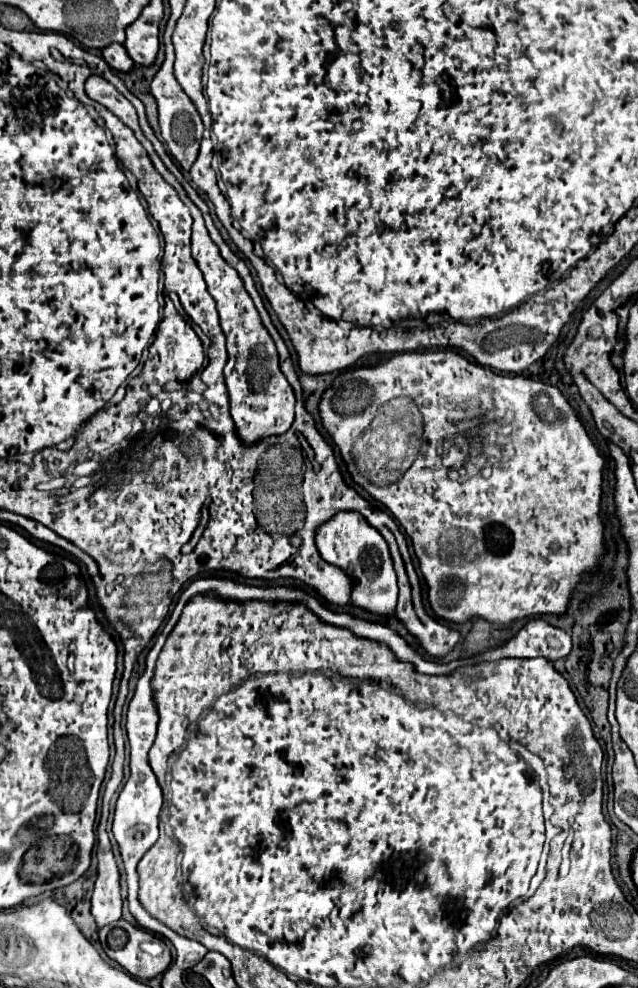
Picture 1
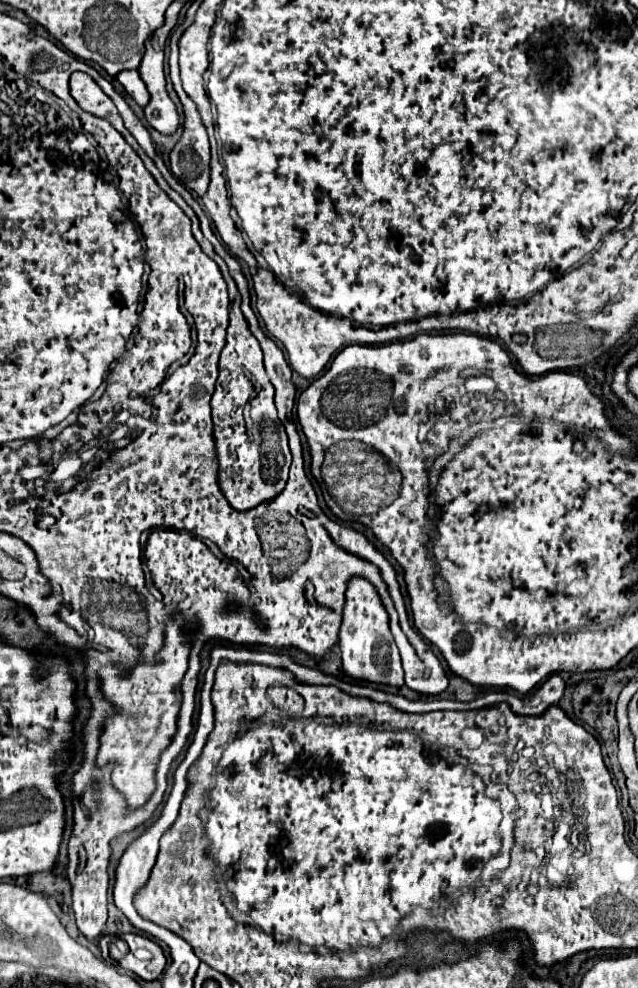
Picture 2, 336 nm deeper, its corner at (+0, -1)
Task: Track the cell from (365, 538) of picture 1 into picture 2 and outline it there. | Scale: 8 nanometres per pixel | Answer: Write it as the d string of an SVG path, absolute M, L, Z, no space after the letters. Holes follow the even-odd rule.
M354 576L348 580L344 616L342 616L338 638L340 638L340 650L342 650L342 664L350 676L376 682L376 684L380 682L392 684L392 686L404 684L400 654L388 626L388 612L380 600L378 590L360 576Z

